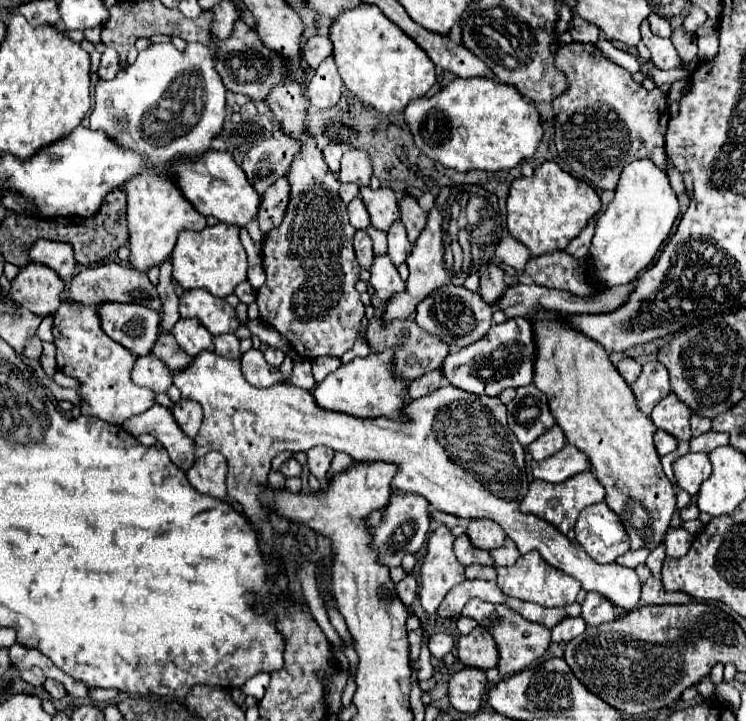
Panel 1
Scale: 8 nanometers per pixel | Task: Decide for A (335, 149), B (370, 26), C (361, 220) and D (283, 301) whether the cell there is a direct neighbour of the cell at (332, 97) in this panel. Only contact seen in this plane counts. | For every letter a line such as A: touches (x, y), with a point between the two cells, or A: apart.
A: apart
B: touches (338, 72)
C: apart
D: touches (305, 97)

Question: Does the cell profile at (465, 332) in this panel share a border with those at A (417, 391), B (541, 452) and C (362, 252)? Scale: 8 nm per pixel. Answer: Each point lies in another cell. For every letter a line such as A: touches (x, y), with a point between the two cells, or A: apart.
A: apart
B: apart
C: apart

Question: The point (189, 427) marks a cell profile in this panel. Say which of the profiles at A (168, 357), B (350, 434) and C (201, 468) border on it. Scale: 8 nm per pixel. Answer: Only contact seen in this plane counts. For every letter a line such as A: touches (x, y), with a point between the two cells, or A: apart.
A: apart
B: touches (202, 412)
C: apart

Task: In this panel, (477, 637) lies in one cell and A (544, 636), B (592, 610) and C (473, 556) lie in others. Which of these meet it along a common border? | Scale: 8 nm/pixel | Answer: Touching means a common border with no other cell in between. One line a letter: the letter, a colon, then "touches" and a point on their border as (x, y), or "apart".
A: touches (494, 640)
B: apart
C: apart

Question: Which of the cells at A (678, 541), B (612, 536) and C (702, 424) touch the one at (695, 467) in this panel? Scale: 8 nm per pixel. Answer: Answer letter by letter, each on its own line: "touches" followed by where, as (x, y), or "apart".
A: apart
B: apart
C: apart

